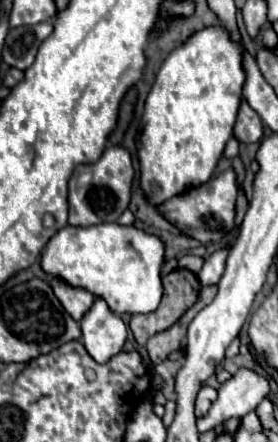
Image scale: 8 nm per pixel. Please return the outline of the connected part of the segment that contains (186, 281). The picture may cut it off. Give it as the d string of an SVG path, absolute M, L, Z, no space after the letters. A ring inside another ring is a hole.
M185 269L185 275L181 271L173 271L171 275L163 277L163 297L159 303L159 309L147 315L133 315L131 321L135 321L135 339L139 345L145 345L149 337L153 337L159 331L169 329L199 297L199 279L195 273Z

